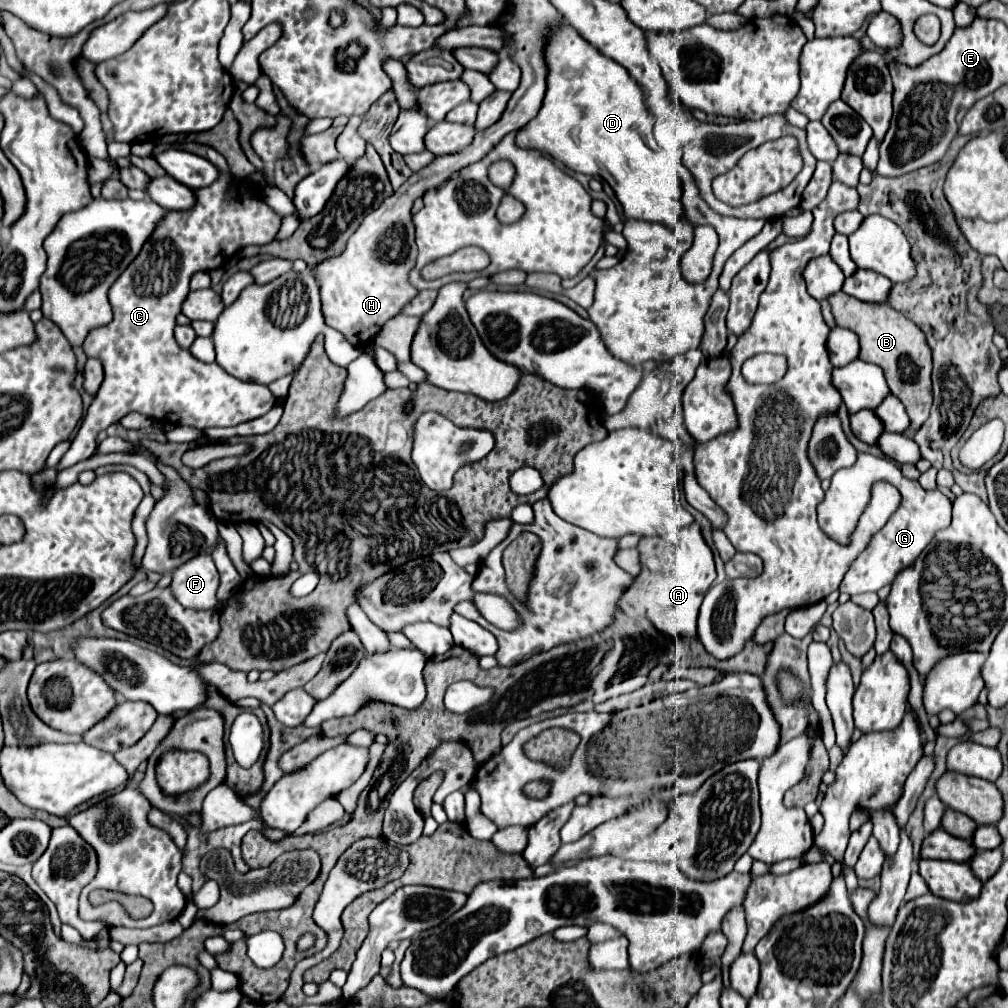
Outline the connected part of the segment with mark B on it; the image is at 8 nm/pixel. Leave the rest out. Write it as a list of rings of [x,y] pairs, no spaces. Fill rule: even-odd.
[[[844,291],[836,293],[836,297],[828,299],[832,305],[832,313],[838,327],[850,329],[860,339],[860,359],[868,363],[876,363],[884,369],[888,387],[892,395],[896,395],[912,421],[912,429],[908,429],[908,437],[912,437],[922,423],[930,415],[932,407],[932,349],[926,343],[926,335],[916,327],[916,323],[908,321],[902,313],[892,309],[890,305],[866,305],[864,301],[856,301],[848,297]]]

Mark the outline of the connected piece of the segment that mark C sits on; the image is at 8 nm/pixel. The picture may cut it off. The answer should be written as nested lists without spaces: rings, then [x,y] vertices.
[[[222,173],[220,181],[198,189],[196,191],[196,207],[188,211],[174,211],[166,213],[164,221],[156,231],[152,233],[148,245],[140,251],[136,261],[128,265],[128,269],[116,279],[116,283],[108,291],[108,299],[114,311],[114,319],[108,325],[96,327],[88,333],[88,337],[82,343],[82,349],[86,357],[100,359],[104,365],[104,381],[100,391],[96,393],[88,415],[82,421],[82,427],[78,435],[74,437],[68,453],[62,457],[58,463],[58,471],[66,469],[82,459],[88,459],[96,451],[96,435],[106,429],[108,425],[120,421],[124,415],[138,411],[150,419],[158,419],[170,425],[188,425],[196,429],[206,429],[206,427],[232,427],[256,417],[262,417],[276,405],[276,397],[272,391],[264,385],[258,383],[244,383],[232,375],[228,375],[218,363],[204,363],[196,359],[190,351],[180,349],[180,345],[174,339],[174,327],[176,327],[176,317],[182,311],[182,303],[188,297],[190,289],[190,277],[196,271],[212,271],[220,265],[225,265],[229,259],[233,258],[238,249],[246,245],[264,245],[276,239],[278,229],[282,219],[262,201],[262,189],[260,189],[260,199],[258,199],[258,189],[252,183],[238,181],[238,193],[234,199],[226,199],[226,189],[228,189],[230,179]]]

